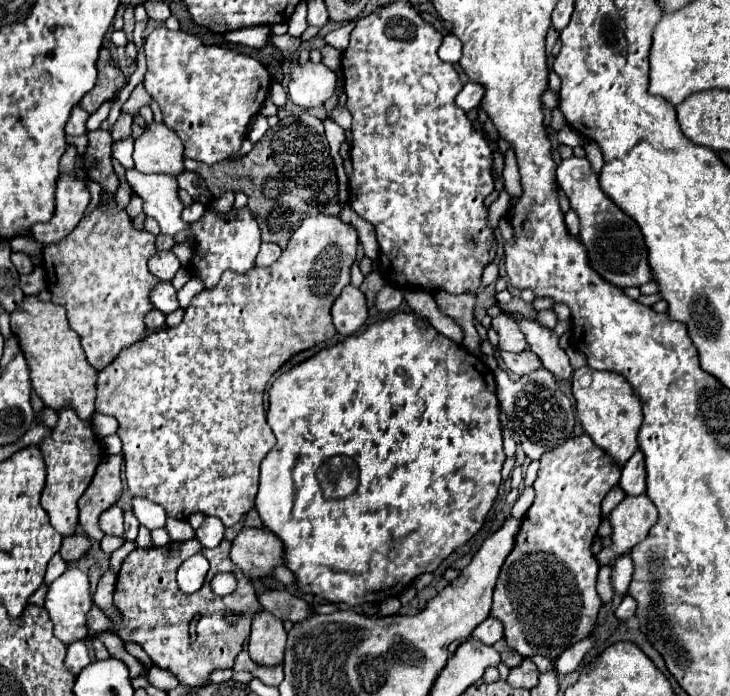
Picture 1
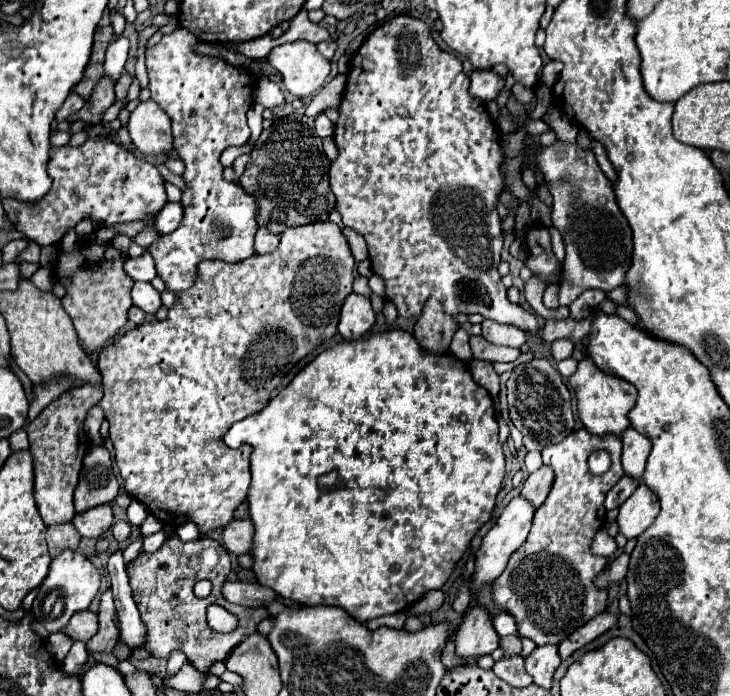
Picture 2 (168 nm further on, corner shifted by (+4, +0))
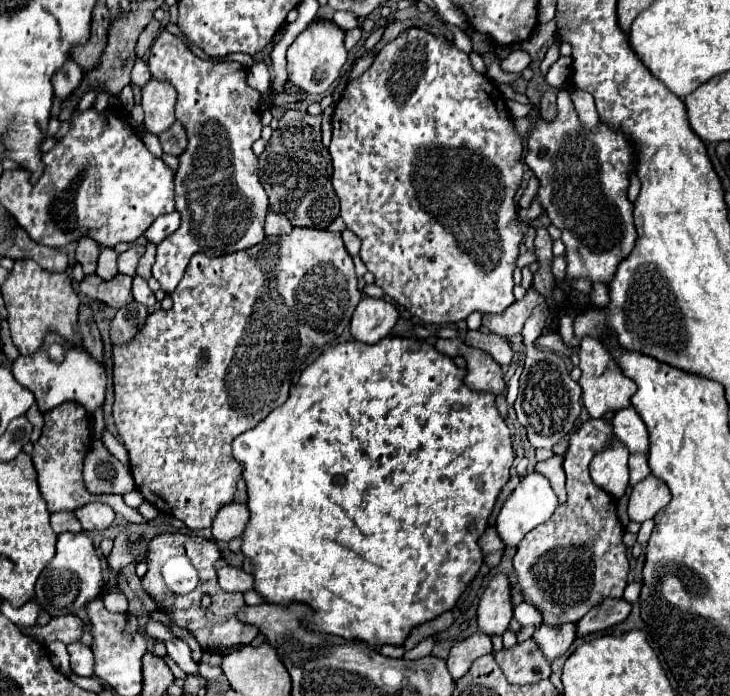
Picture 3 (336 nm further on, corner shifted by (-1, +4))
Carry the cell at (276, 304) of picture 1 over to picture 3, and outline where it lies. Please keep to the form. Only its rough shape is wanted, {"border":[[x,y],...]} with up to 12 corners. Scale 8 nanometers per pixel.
{"border":[[340,232],[196,254],[114,346],[136,488],[190,530],[360,302]]}

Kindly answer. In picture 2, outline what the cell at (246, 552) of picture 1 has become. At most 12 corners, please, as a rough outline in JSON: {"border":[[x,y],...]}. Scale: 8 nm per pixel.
{"border":[[233,520],[223,528],[229,554],[253,552],[251,520]]}

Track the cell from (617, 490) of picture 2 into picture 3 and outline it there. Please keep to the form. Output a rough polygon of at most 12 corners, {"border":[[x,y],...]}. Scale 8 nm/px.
{"border":[[630,454],[630,486],[650,474],[648,454]]}

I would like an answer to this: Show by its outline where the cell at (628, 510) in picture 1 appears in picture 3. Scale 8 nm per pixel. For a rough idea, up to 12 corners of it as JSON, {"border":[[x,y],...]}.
{"border":[[650,474],[630,490],[632,522],[654,518],[668,504],[668,486]]}

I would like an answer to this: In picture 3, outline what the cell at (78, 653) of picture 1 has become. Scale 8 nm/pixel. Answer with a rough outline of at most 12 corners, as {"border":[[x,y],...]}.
{"border":[[68,644],[70,664],[78,676],[92,676],[92,650]]}

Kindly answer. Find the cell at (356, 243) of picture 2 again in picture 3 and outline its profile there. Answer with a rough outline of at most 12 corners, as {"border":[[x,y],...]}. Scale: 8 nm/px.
{"border":[[342,232],[344,246],[350,256],[358,256],[360,238],[350,232]]}

